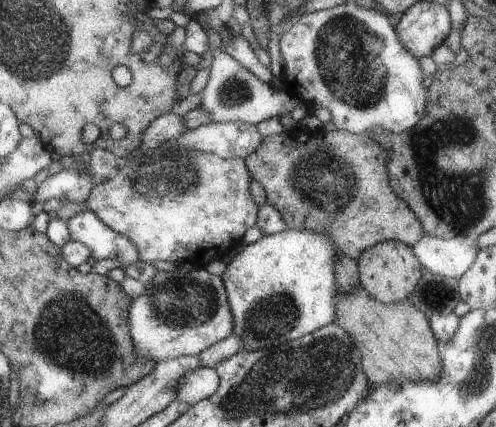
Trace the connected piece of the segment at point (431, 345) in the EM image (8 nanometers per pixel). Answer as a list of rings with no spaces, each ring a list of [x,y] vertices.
[[[358,284],[354,293],[338,292],[336,312],[338,314],[336,314],[335,323],[340,324],[340,328],[344,328],[352,336],[354,346],[361,354],[362,372],[366,375],[371,386],[384,382],[392,384],[398,380],[424,382],[424,380],[440,380],[442,378],[444,368],[442,368],[443,364],[440,360],[440,352],[438,352],[438,340],[430,328],[426,315],[412,303],[406,300],[384,304],[370,296],[366,289],[362,288],[362,284]]]

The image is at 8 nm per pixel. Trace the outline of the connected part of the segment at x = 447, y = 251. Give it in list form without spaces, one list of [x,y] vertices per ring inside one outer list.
[[[425,234],[412,246],[426,272],[456,279],[472,266],[479,249],[477,239],[466,235],[443,239]]]

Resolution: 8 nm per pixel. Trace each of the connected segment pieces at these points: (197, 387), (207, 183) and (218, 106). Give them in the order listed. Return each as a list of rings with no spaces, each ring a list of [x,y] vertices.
[[[198,366],[188,372],[176,384],[176,400],[195,405],[200,400],[212,396],[219,386],[219,376],[215,368]]]
[[[168,141],[159,143],[154,147],[147,147],[142,154],[130,153],[120,165],[112,178],[106,179],[100,184],[94,185],[87,200],[85,201],[88,210],[92,210],[104,224],[107,224],[114,232],[123,234],[132,241],[132,244],[138,248],[138,262],[154,264],[154,262],[189,262],[194,268],[200,268],[212,262],[216,256],[230,252],[234,243],[241,242],[244,233],[248,228],[255,226],[257,222],[257,212],[259,206],[256,205],[250,194],[250,184],[252,182],[246,163],[241,158],[223,159],[216,154],[202,154],[196,150],[180,150],[178,146],[168,146]]]
[[[203,27],[210,40],[212,50],[212,67],[208,82],[202,90],[200,108],[210,114],[210,123],[243,122],[257,125],[269,118],[278,118],[290,114],[297,106],[309,108],[304,100],[294,98],[284,90],[277,90],[268,83],[262,82],[250,70],[246,70],[232,56],[222,50],[221,36],[212,28]]]

